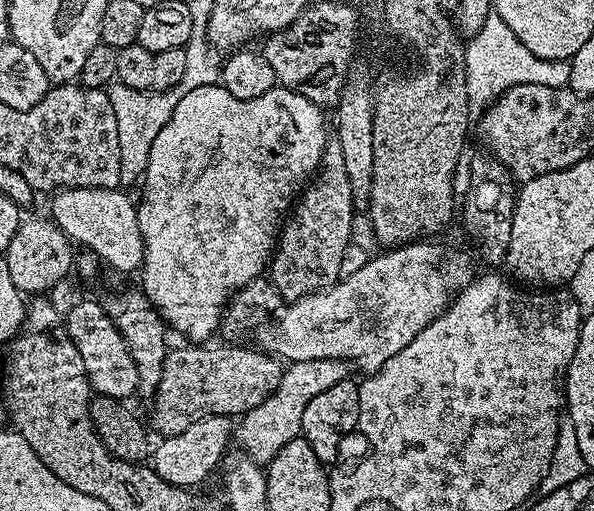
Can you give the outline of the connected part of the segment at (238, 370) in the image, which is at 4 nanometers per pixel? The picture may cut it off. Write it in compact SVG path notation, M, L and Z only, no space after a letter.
M183 344L180 350L172 349L165 360L163 379L157 384L151 406L151 422L155 425L154 433L163 438L177 436L177 432L185 432L189 424L197 424L197 420L205 420L209 416L225 414L228 416L242 416L248 414L261 400L265 400L281 384L285 366L276 355L264 352L262 349L250 350L247 346L227 344L231 346L211 346L212 344Z

